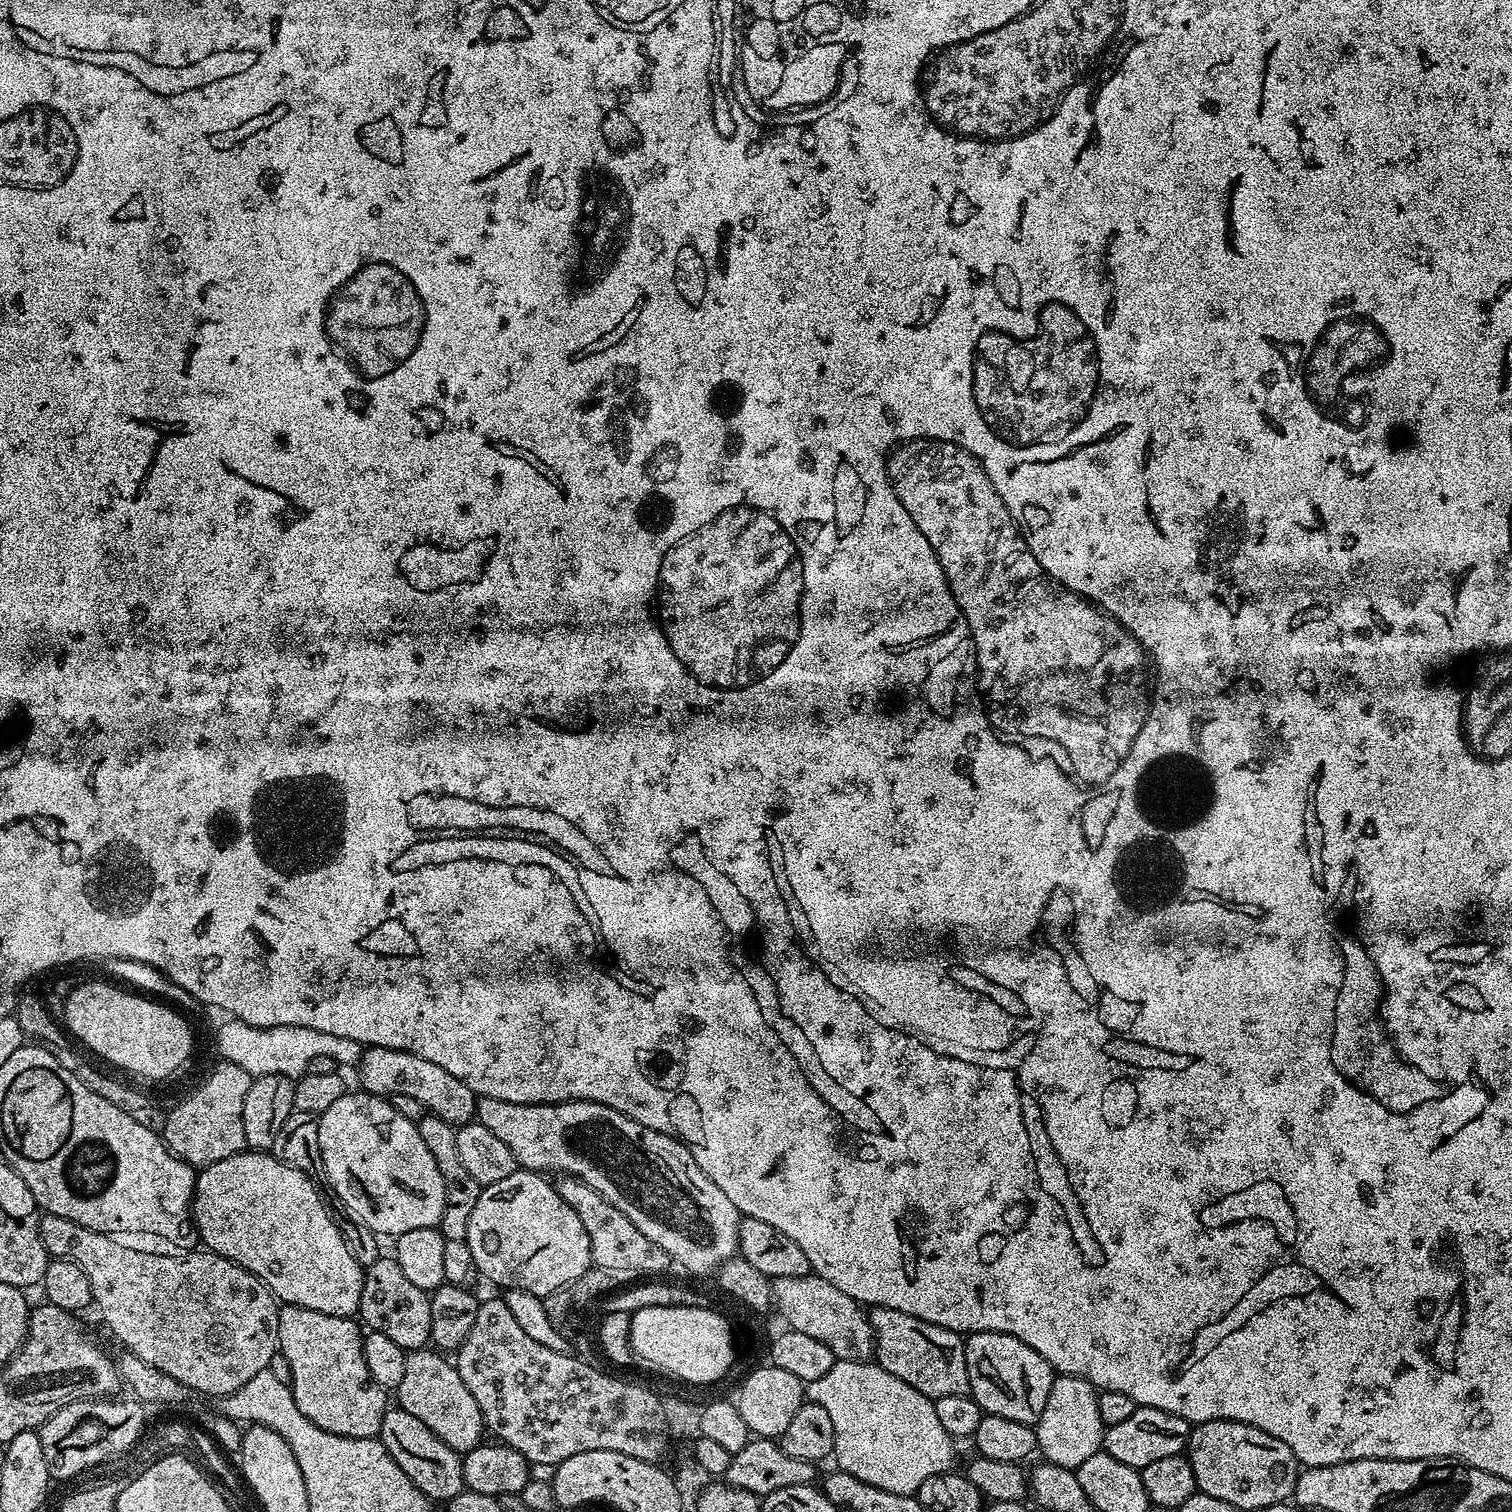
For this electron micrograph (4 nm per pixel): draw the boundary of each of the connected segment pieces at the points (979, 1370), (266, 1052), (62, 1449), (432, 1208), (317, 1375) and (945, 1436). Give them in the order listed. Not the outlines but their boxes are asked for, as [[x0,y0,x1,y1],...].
[[964,1332,1054,1425],[216,1018,362,1078],[40,1398,145,1481],[318,1091,446,1238],[276,1304,390,1438],[806,1360,954,1495]]

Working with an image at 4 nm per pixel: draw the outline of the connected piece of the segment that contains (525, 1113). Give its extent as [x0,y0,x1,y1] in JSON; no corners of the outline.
[475,1096,742,1276]

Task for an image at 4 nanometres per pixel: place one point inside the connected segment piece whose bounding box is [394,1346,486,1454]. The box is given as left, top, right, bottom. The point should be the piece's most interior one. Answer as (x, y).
(432, 1390)

